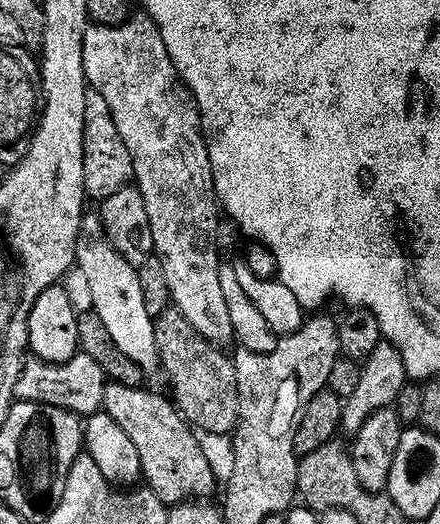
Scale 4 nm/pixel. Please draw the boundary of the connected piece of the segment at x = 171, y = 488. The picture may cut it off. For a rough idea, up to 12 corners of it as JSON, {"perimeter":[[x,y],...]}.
{"perimeter":[[144,386],[104,388],[103,411],[135,444],[166,505],[208,496],[198,432]]}

